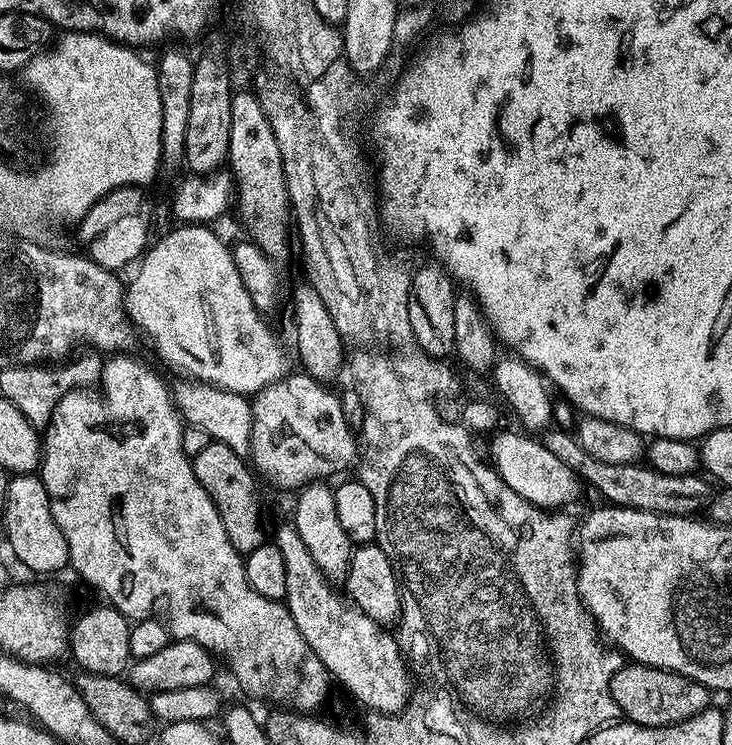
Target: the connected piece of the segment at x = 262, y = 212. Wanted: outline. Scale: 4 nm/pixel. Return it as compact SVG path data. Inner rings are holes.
M233 91L232 109L230 110L230 150L228 151L227 167L238 181L238 208L244 215L244 224L248 227L251 243L259 244L265 250L272 247L280 248L288 236L290 227L290 209L287 196L286 182L284 181L282 156L279 154L278 142L275 141L274 130L266 114L263 113L262 103L255 91Z

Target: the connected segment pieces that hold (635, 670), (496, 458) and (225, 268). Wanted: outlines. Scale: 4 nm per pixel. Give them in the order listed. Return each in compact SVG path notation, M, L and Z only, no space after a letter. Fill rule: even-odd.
M635 662L625 663L625 668L616 668L610 678L610 694L618 706L621 717L625 721L662 728L671 724L684 723L706 711L713 703L713 693L698 682L677 672L667 672L661 668L650 668Z
M500 432L492 440L491 467L496 473L522 498L526 498L531 504L545 510L560 510L563 504L568 504L576 496L576 491L582 488L581 481L576 473L569 466L566 466L561 459L556 458L546 450L539 439L531 440L531 435L520 432Z
M203 224L176 227L180 228L166 233L157 244L155 241L145 251L135 265L137 268L132 281L127 281L124 313L131 327L152 343L153 350L160 355L166 367L201 385L251 397L283 380L290 372L288 356L279 338L271 332L267 319L258 324L252 318L254 332L252 338L248 338L248 334L242 334L240 328L232 328L228 316L222 318L220 314L220 320L214 320L218 330L204 330L204 336L198 336L196 342L196 312L202 308L202 312L212 314L212 308L208 306L212 300L210 296L245 296L246 290L242 290L242 274L238 274L238 266L234 266L232 248L216 237L211 227Z

